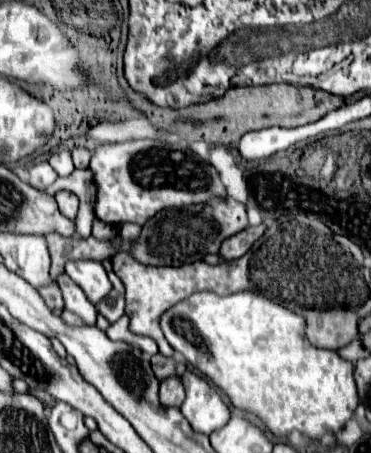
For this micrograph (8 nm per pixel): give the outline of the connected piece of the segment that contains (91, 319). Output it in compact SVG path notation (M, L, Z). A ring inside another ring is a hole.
M62 274L56 282L58 282L62 296L64 296L64 308L70 310L72 314L76 314L78 318L82 318L84 324L96 326L96 314L98 314L96 306L86 298L82 288L76 282L72 282L68 278L68 274Z

